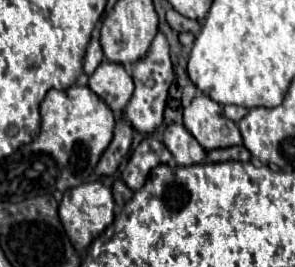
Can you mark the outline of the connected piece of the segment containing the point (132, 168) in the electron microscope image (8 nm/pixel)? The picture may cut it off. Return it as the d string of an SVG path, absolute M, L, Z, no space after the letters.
M146 137L146 139L132 151L132 155L130 155L130 159L128 159L128 165L126 165L124 171L122 171L122 179L124 179L124 183L126 183L132 191L138 191L138 189L144 185L148 173L150 173L154 167L158 167L158 165L162 165L162 163L168 163L170 159L172 159L172 155L170 155L170 151L164 147L162 141L158 141L158 139L154 139L154 137Z

